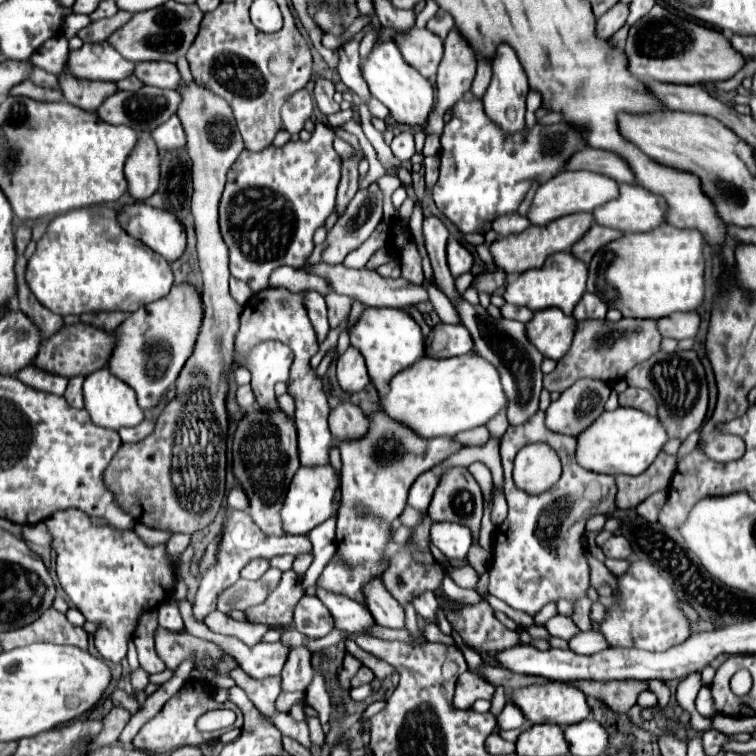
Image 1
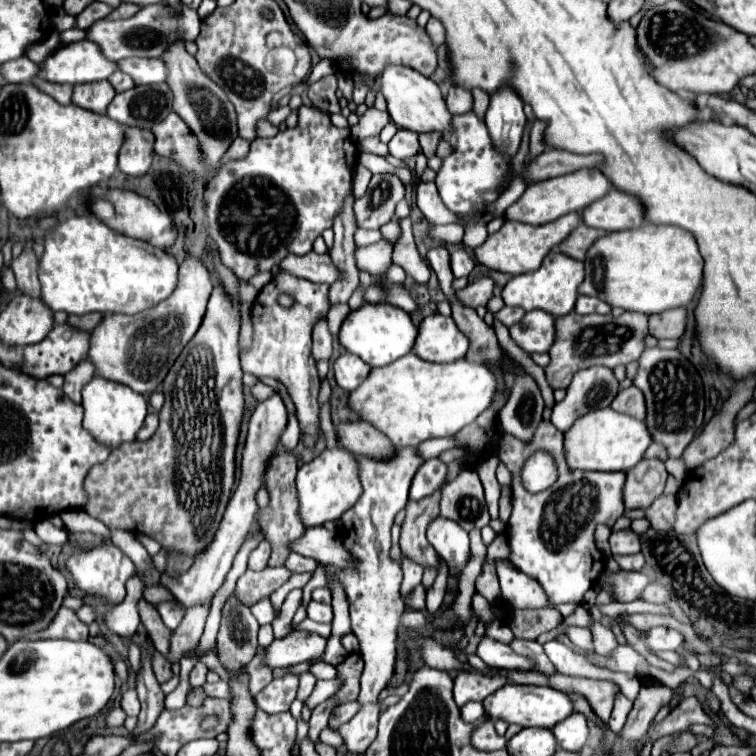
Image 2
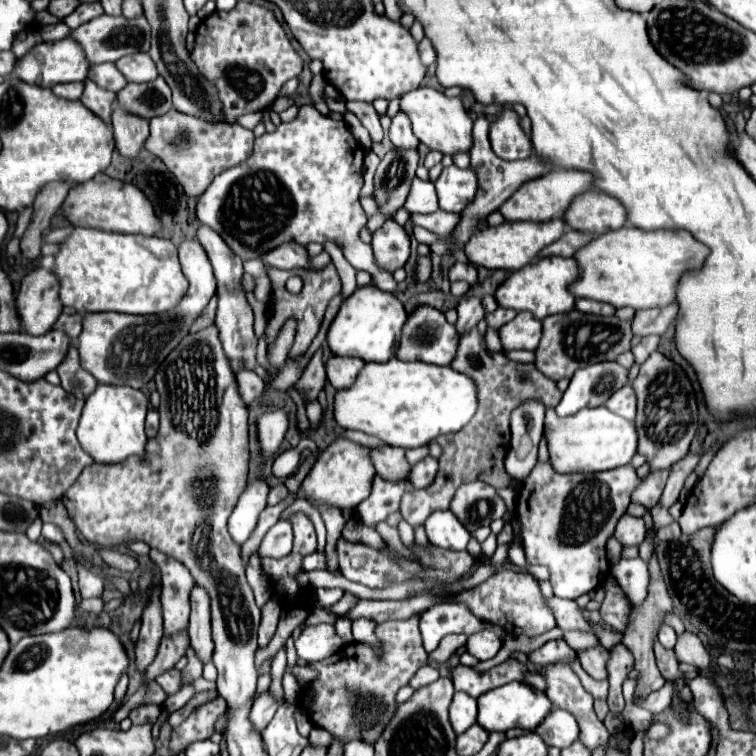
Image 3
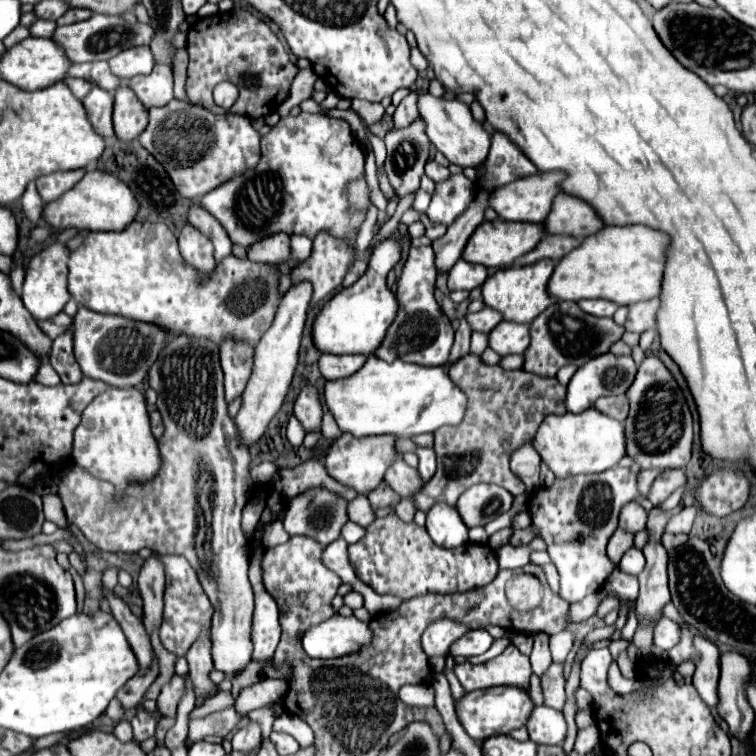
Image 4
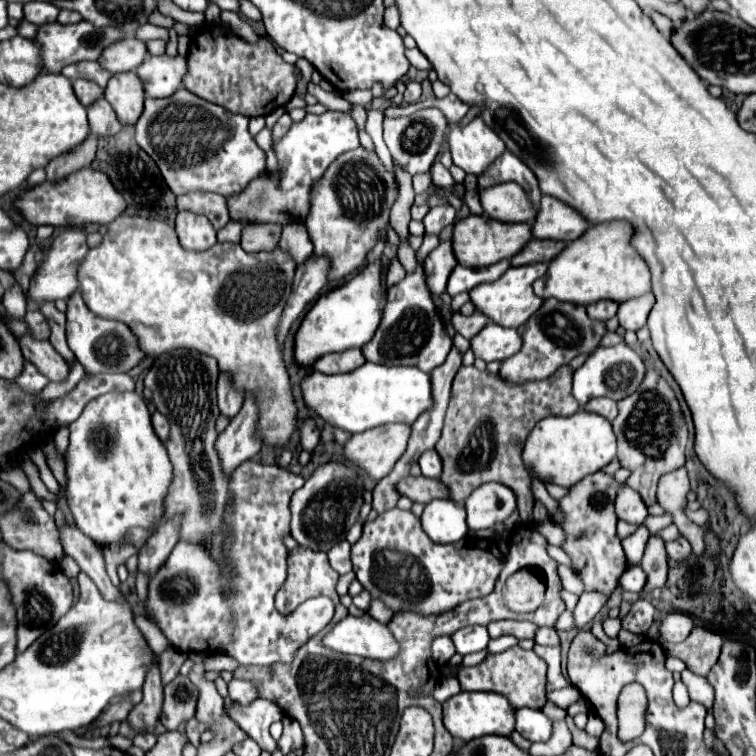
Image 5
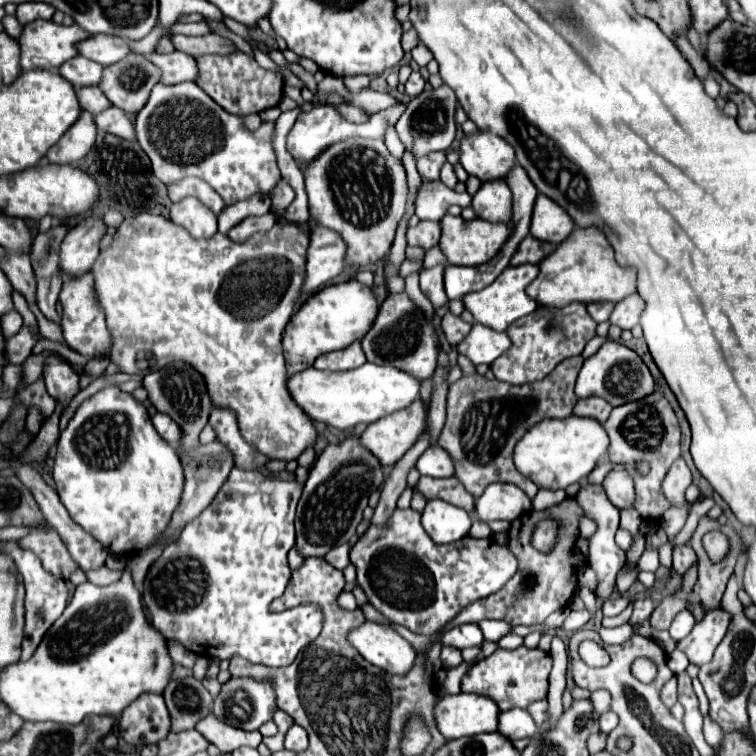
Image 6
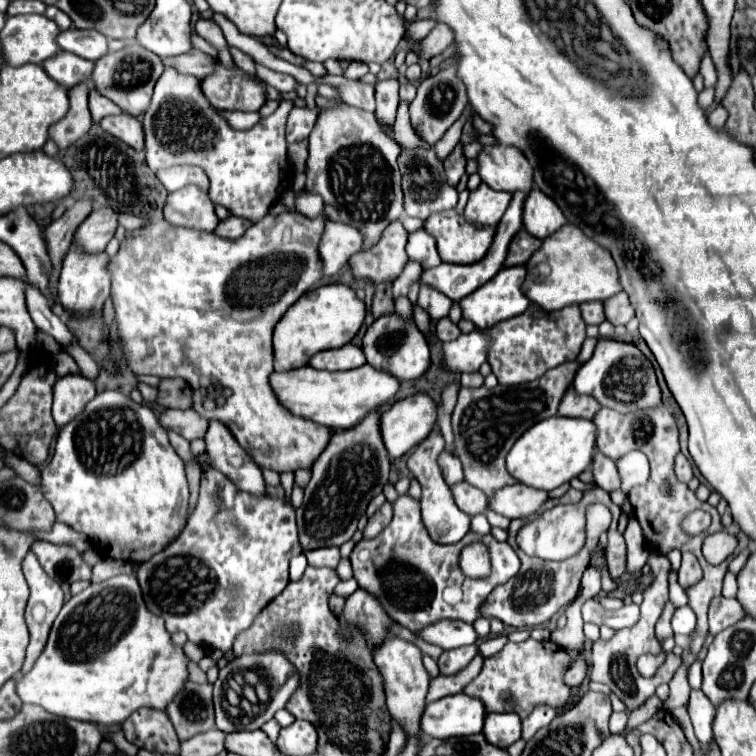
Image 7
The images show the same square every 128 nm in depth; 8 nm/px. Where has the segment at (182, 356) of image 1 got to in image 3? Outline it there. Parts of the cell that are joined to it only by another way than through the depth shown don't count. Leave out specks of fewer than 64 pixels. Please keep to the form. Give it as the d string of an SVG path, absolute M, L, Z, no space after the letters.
M196 238L184 240L180 244L180 266L190 286L176 308L144 316L118 312L98 312L84 316L84 330L78 336L80 362L98 382L146 388L148 382L154 380L156 368L164 362L168 352L172 352L180 344L180 340L190 334L192 324L216 292L216 280L208 256Z

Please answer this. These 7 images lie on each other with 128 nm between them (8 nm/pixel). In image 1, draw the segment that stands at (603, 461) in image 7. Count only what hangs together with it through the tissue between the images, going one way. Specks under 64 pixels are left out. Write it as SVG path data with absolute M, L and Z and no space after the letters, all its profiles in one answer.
M614 534L612 538L608 538L606 544L602 546L602 552L606 558L620 558L620 560L632 558L632 548L630 548L628 540L620 534Z

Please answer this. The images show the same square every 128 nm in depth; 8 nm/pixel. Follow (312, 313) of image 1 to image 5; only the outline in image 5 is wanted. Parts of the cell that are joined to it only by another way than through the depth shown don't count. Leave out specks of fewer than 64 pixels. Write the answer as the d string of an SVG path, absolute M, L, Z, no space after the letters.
M314 418L304 420L302 426L300 426L300 444L302 444L302 448L312 452L314 446L318 444L318 440L320 440L320 430L318 430Z

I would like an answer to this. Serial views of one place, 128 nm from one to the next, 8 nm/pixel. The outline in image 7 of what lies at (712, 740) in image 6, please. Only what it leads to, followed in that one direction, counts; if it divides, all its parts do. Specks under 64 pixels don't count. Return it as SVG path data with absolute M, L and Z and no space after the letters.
M692 690L690 692L688 712L690 712L692 726L694 726L698 742L710 744L714 740L714 736L712 736L712 718L716 716L716 710L712 708L712 702L704 696L702 690Z

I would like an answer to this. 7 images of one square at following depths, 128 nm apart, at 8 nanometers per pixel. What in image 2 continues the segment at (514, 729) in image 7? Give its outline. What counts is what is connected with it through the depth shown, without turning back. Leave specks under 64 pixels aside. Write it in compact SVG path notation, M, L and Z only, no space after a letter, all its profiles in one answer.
M576 712L572 714L570 718L562 720L560 724L556 724L552 728L558 744L562 750L568 750L568 752L580 752L588 740L588 722L586 722L586 716Z

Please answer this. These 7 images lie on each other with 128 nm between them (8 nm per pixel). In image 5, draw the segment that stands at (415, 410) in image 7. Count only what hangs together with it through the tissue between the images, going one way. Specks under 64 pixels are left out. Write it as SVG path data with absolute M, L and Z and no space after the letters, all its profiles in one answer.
M386 424L382 428L352 434L344 444L344 458L352 466L364 470L372 482L378 482L392 472L396 460L404 454L408 436L408 424Z

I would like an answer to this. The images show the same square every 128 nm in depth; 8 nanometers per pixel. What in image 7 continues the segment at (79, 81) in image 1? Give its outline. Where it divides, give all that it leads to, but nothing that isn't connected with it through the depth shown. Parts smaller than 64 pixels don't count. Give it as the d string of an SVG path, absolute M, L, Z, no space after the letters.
M118 114L118 116L106 116L100 120L100 126L110 132L112 136L120 138L134 150L144 148L144 132L142 132L142 122L130 114Z

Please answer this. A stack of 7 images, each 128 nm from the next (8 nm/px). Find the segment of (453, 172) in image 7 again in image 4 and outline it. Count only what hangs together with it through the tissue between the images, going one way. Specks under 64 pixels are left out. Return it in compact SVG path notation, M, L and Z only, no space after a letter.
M428 160L428 164L426 164L426 174L428 174L434 182L438 182L438 180L446 180L446 178L450 176L450 170L444 168L444 166L440 166L436 160Z

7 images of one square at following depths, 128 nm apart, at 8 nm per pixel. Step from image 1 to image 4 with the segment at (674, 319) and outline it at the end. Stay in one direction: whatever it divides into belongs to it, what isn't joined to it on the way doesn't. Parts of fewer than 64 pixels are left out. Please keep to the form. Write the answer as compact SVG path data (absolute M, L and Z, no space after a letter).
M652 298L646 302L638 302L630 306L630 314L626 320L626 330L630 332L646 332L650 328L656 328L656 312L660 308L660 298Z

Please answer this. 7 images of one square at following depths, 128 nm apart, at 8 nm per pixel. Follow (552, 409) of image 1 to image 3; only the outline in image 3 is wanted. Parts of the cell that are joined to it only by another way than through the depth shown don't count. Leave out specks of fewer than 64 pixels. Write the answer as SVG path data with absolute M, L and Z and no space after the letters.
M600 362L588 368L580 368L572 376L568 390L556 406L556 414L560 418L572 416L578 410L586 408L590 404L590 398L608 400L614 390L620 390L628 382L626 376L628 370L618 362Z

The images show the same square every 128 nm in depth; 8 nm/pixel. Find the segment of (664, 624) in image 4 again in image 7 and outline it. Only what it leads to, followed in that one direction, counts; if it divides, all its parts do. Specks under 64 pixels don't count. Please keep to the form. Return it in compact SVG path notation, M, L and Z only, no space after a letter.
M682 606L674 612L672 618L672 630L674 634L692 634L696 628L696 616L690 606Z

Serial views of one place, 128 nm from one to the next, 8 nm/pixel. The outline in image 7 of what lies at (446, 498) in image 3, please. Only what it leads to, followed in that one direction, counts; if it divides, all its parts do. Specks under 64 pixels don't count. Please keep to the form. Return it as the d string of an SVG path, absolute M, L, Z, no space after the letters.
M572 360L568 364L560 364L558 368L548 370L542 378L518 386L496 386L496 388L460 388L458 404L452 414L452 430L454 430L454 452L462 462L464 480L486 496L492 496L496 488L516 484L516 480L508 474L504 458L514 446L514 442L536 422L552 418L558 414L560 400L564 392L570 388L578 362Z

